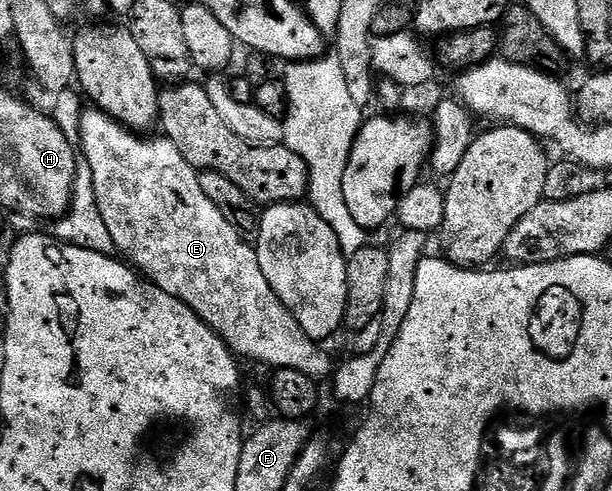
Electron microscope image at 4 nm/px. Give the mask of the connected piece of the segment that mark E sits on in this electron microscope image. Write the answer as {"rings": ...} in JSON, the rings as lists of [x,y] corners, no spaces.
{"rings":[[[97,108],[87,109],[83,113],[80,133],[82,133],[80,154],[84,159],[85,165],[86,162],[90,165],[88,177],[91,186],[94,188],[97,202],[96,209],[100,212],[104,224],[108,224],[108,232],[114,241],[114,250],[127,263],[132,264],[133,269],[141,272],[164,292],[168,292],[174,295],[175,298],[179,298],[184,304],[188,304],[188,308],[192,308],[192,312],[196,312],[196,316],[200,316],[200,320],[204,320],[204,324],[208,324],[208,328],[215,330],[223,338],[227,346],[234,351],[235,355],[241,356],[243,359],[245,359],[244,357],[251,358],[251,363],[262,363],[269,368],[280,370],[292,368],[296,372],[304,372],[304,376],[315,380],[329,379],[331,377],[332,365],[330,366],[330,354],[324,348],[326,346],[309,338],[307,332],[304,332],[300,324],[293,318],[292,312],[284,306],[280,297],[272,290],[272,285],[268,284],[267,277],[261,271],[255,247],[236,228],[232,228],[232,224],[228,224],[228,220],[224,220],[224,212],[220,212],[220,208],[216,208],[216,204],[212,204],[212,200],[208,200],[208,196],[204,196],[204,188],[200,188],[200,180],[198,179],[199,171],[195,170],[192,164],[188,164],[188,160],[184,160],[184,156],[178,151],[174,142],[169,142],[164,136],[157,136],[158,138],[139,136],[129,126],[122,125],[121,122],[117,122],[115,118],[110,118],[104,111]]]}

